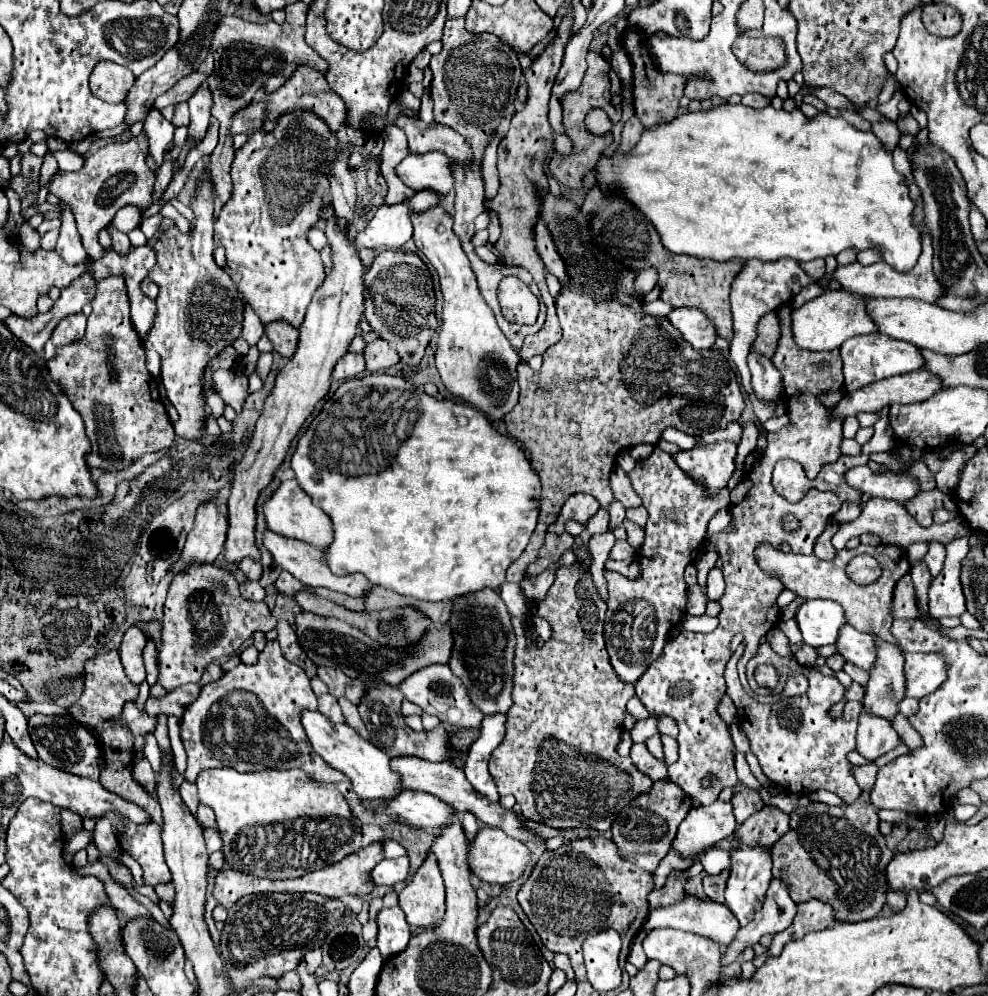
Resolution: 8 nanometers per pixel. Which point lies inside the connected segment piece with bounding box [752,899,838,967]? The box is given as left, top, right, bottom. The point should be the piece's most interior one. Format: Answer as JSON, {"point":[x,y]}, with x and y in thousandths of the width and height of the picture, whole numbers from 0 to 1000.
{"point":[823,919]}

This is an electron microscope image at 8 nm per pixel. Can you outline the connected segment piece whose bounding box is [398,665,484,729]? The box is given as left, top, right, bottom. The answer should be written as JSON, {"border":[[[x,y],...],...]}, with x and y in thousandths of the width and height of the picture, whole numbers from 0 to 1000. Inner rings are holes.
{"border":[[[435,668],[429,670],[421,676],[417,676],[415,680],[411,680],[403,692],[409,696],[409,700],[423,708],[429,716],[433,718],[441,718],[447,726],[453,726],[462,732],[478,732],[484,730],[488,720],[486,714],[482,710],[478,710],[478,704],[474,702],[474,696],[470,694],[470,688],[466,686],[466,682],[462,682],[462,678],[457,678],[453,668]]]}

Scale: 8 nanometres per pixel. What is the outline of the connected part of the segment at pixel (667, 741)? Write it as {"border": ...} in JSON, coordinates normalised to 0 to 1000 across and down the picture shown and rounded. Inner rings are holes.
{"border":[[[668,738],[668,744],[670,744],[670,750],[672,750],[672,758],[676,760],[674,766],[680,768],[684,764],[684,758],[686,758],[686,746],[684,746],[684,742],[680,742],[676,738]]]}

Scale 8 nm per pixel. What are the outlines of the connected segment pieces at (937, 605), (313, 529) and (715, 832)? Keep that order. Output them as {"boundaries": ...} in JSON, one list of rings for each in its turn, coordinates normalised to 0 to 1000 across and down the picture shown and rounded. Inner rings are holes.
{"boundaries":[[[[980,539],[968,541],[957,547],[957,563],[953,575],[943,583],[941,589],[941,617],[945,621],[960,617],[974,617],[978,613],[972,565],[980,557]]],[[[298,481],[285,483],[281,487],[281,491],[275,497],[269,499],[269,503],[265,507],[265,515],[269,519],[271,531],[275,531],[275,533],[279,533],[283,537],[308,541],[310,545],[316,545],[322,551],[328,551],[328,549],[332,549],[332,545],[336,545],[334,521],[328,517],[328,513],[324,513],[316,505],[316,501],[312,501],[312,497],[308,497],[308,493],[304,491],[304,487],[300,487]]],[[[723,804],[717,810],[702,810],[686,830],[680,852],[690,862],[709,862],[719,850],[745,834],[739,806]]]]}

